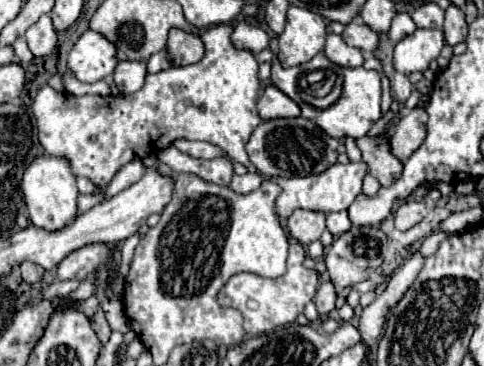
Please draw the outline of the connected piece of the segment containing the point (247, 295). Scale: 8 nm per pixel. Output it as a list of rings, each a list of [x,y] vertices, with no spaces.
[[[290,238],[290,256],[288,256],[288,270],[280,278],[262,278],[258,274],[240,272],[234,274],[218,292],[218,304],[236,308],[244,316],[244,330],[250,336],[258,336],[264,332],[272,332],[280,326],[288,326],[296,322],[296,316],[304,310],[304,306],[314,298],[318,288],[318,274],[316,270],[308,270],[302,266],[304,262],[304,246]]]

